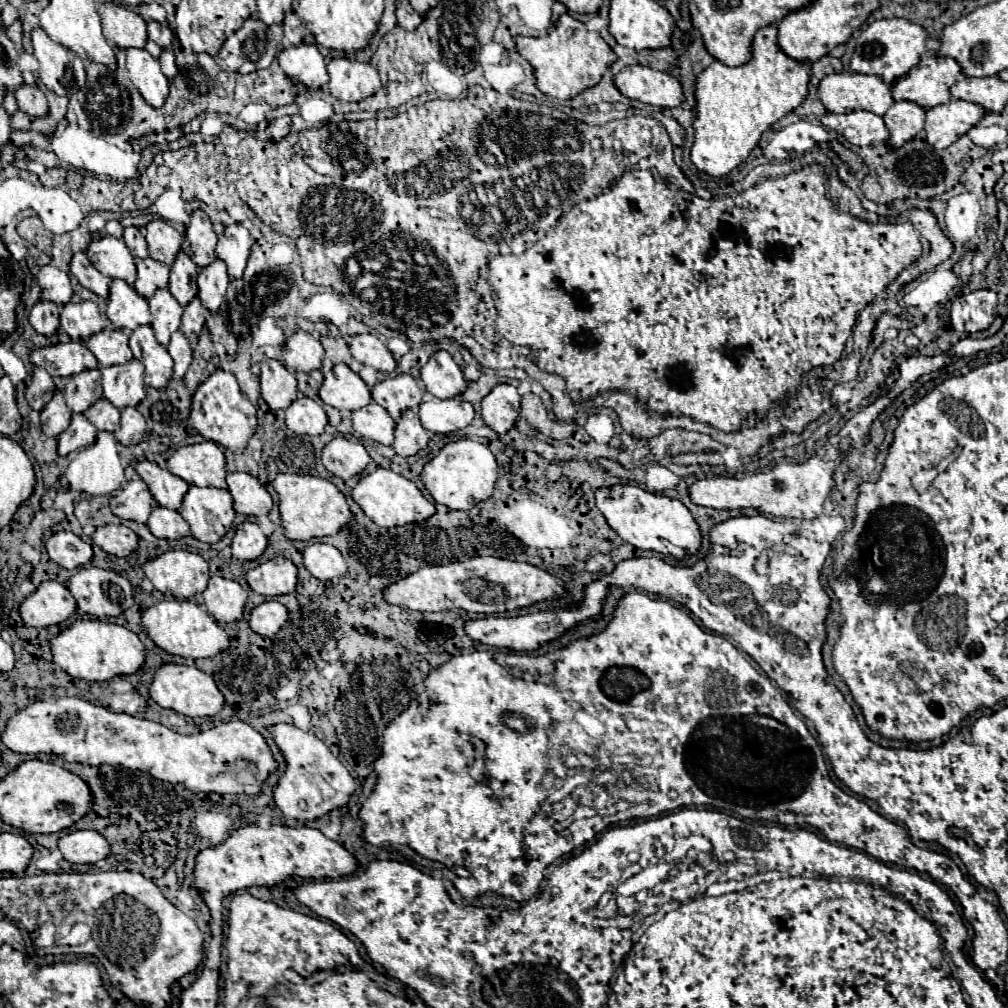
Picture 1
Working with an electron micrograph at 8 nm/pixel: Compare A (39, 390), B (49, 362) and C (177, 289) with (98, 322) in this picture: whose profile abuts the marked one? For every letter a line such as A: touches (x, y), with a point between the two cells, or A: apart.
A: apart
B: touches (77, 341)
C: apart

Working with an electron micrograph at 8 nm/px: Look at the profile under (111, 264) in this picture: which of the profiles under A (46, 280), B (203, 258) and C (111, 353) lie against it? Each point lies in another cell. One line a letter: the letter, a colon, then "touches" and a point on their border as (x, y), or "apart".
A: apart
B: apart
C: apart

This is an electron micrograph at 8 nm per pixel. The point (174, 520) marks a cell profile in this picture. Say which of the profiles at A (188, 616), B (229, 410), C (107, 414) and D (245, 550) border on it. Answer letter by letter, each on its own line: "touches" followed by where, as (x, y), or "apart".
A: apart
B: apart
C: apart
D: apart

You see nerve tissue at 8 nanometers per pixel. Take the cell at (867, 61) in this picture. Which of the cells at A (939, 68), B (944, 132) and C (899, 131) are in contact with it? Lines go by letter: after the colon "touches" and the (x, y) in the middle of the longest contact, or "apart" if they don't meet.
A: touches (909, 70)
B: apart
C: apart

